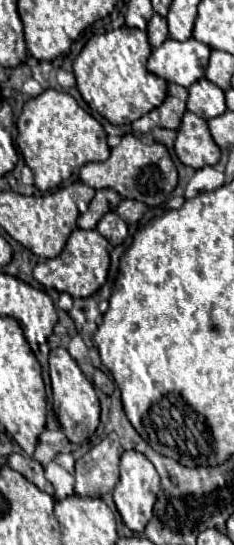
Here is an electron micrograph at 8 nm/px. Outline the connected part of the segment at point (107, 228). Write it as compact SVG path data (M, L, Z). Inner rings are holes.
M109 211L99 223L97 223L97 231L111 243L111 245L121 245L127 237L127 225L125 221L115 213Z

